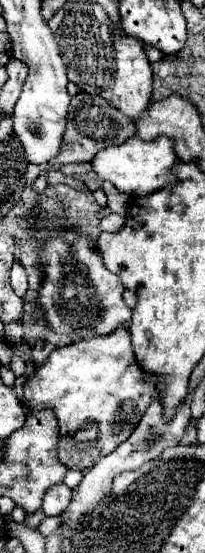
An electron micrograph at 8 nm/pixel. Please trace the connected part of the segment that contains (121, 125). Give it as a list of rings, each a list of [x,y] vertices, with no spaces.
[[[78,92],[70,102],[64,144],[60,146],[60,156],[56,156],[56,160],[52,160],[52,164],[46,164],[46,170],[38,178],[42,180],[42,184],[48,184],[46,172],[58,170],[62,164],[68,164],[68,162],[90,162],[98,150],[122,144],[130,136],[132,136],[132,120],[128,116],[124,116],[122,112],[116,112],[116,108],[112,108],[100,96],[90,96],[86,92]]]

